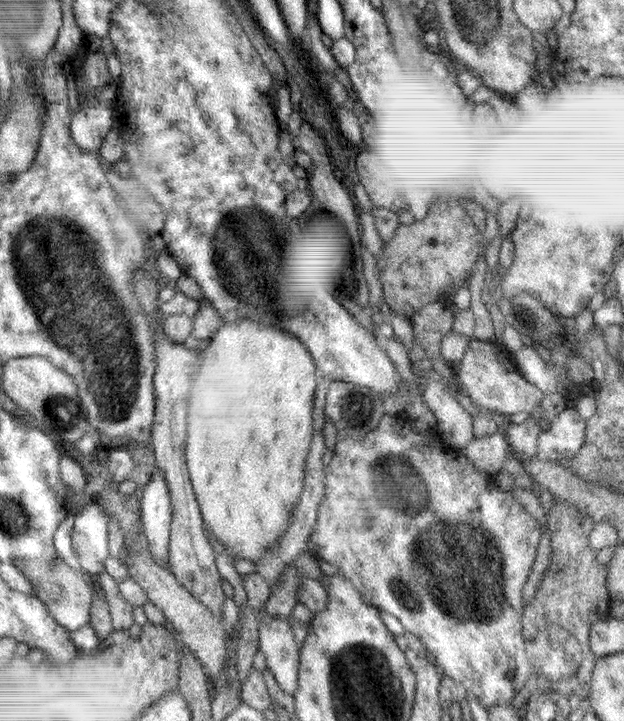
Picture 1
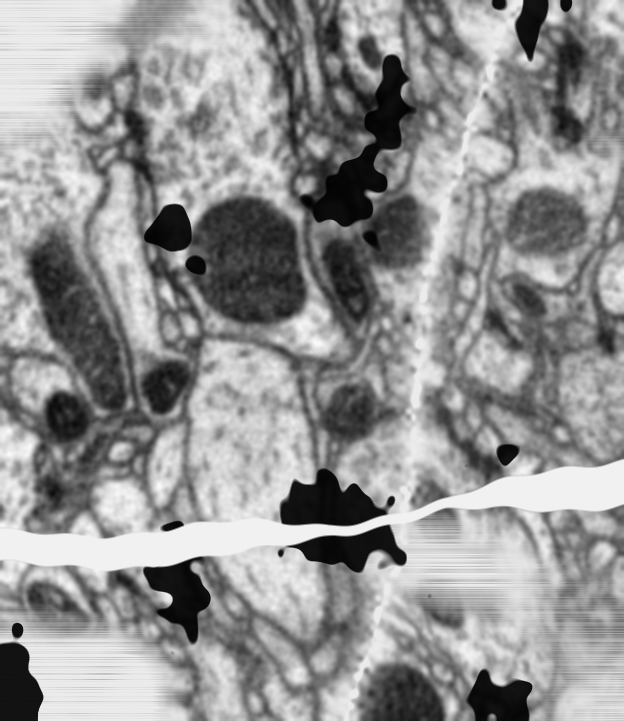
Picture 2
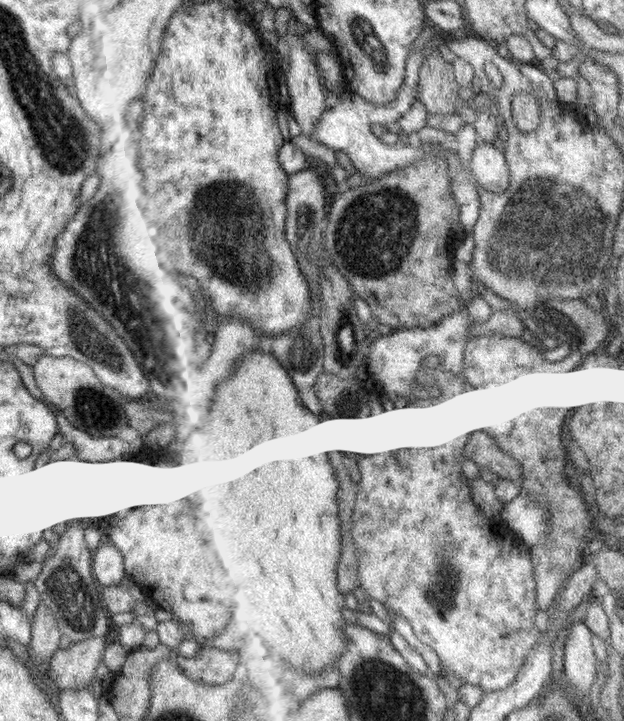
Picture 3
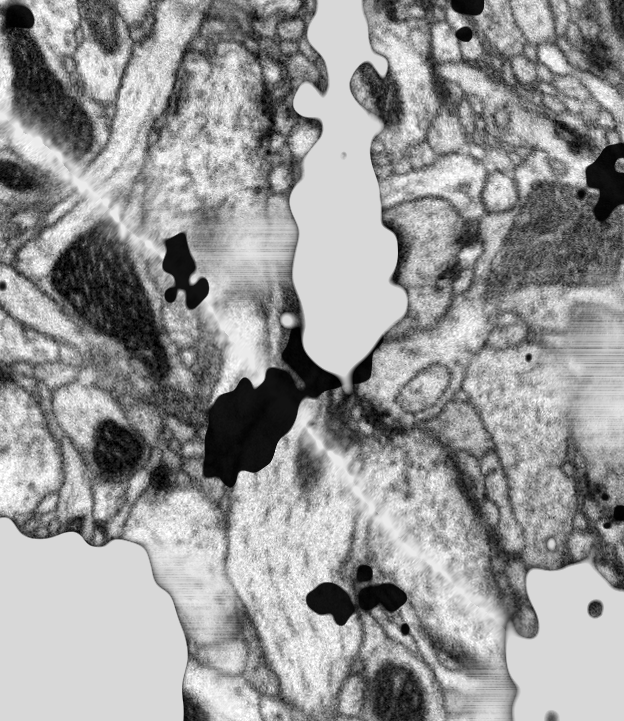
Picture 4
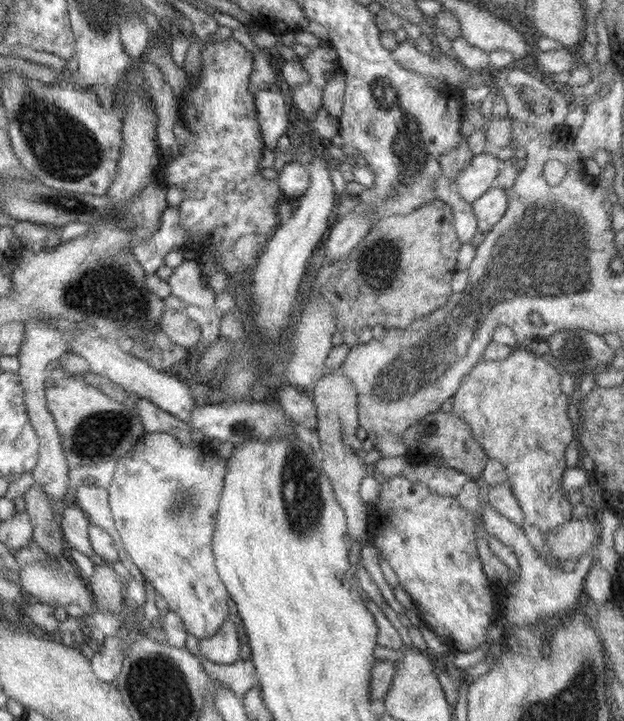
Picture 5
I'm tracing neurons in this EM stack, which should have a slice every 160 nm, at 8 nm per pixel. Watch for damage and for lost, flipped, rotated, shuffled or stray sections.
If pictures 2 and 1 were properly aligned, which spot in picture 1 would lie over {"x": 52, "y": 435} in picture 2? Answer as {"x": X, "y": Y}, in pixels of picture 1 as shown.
{"x": 58, "y": 438}

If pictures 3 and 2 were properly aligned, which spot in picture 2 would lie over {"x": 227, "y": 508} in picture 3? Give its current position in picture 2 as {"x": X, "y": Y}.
{"x": 216, "y": 488}

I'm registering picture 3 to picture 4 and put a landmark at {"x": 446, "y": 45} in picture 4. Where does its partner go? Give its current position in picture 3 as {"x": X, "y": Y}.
{"x": 442, "y": 16}

